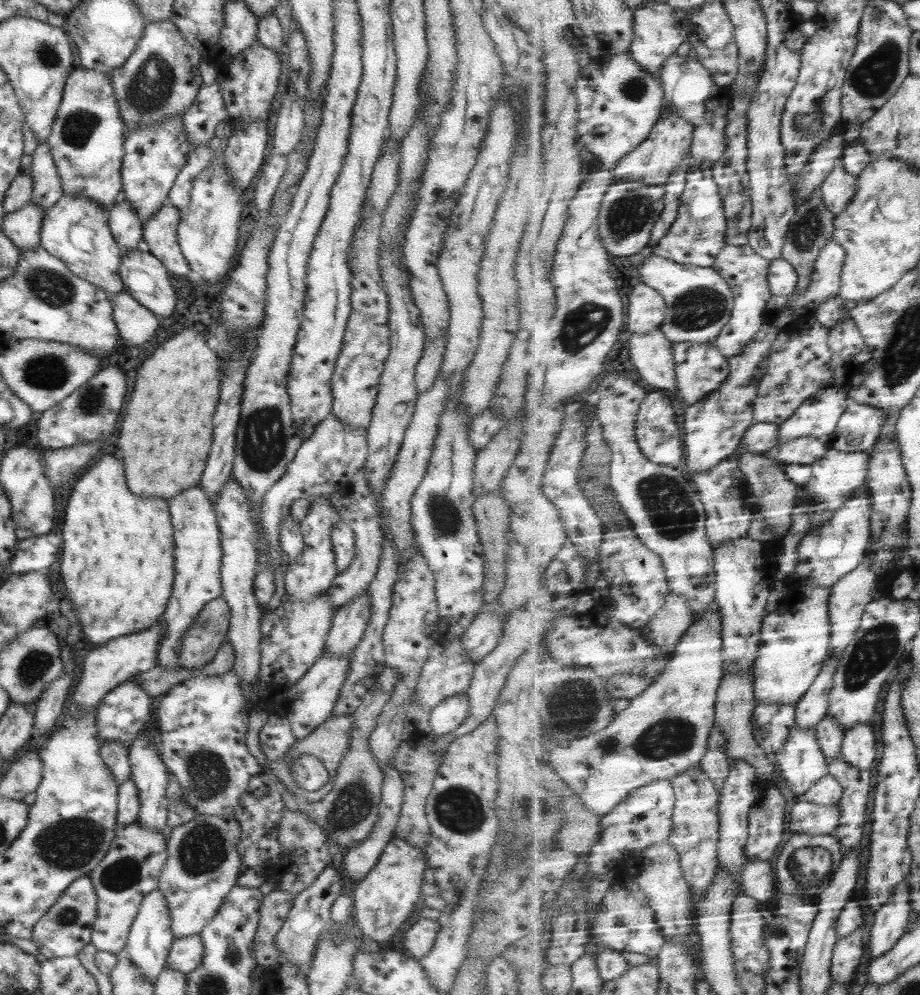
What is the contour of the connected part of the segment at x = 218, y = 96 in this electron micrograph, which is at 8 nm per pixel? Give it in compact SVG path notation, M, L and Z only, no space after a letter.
M218 82L202 86L192 105L183 114L184 129L191 148L209 144L215 137L214 128L228 119L228 111Z

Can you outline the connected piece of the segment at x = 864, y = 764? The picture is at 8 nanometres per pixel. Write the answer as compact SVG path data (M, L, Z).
M872 722L856 723L856 727L846 731L843 755L848 763L860 769L870 770L879 763L878 736Z

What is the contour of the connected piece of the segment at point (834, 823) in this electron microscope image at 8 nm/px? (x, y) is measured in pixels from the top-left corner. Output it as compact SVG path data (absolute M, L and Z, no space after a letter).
M797 799L790 812L787 824L789 835L798 833L832 834L843 823L843 806L823 805L820 803Z

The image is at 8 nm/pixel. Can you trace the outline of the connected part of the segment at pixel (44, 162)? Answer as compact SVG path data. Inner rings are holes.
M47 141L39 143L32 155L31 179L33 182L32 204L46 210L64 195L61 180Z

